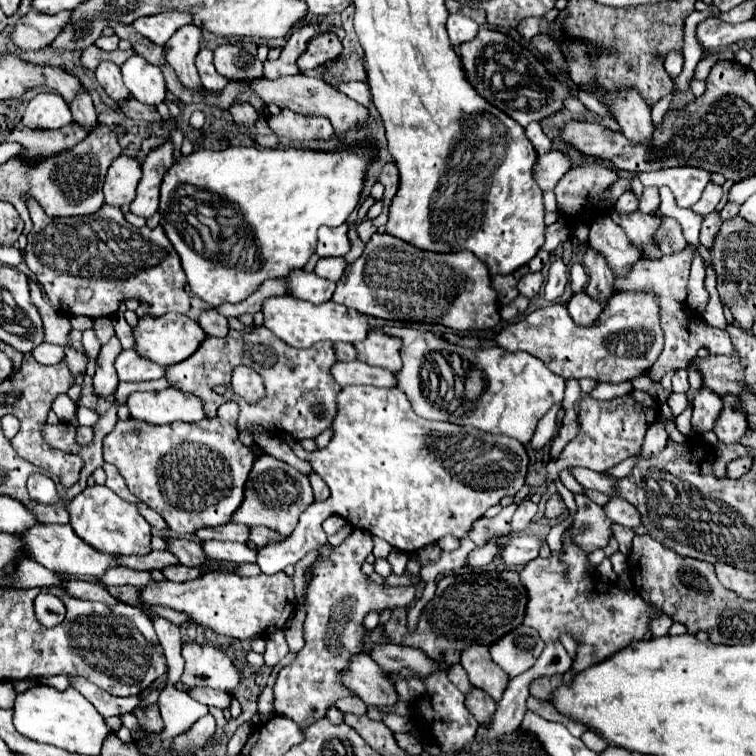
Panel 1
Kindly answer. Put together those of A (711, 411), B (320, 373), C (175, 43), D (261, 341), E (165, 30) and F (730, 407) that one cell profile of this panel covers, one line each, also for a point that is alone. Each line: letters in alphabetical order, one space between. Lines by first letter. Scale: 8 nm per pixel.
A
B D
C
E
F

